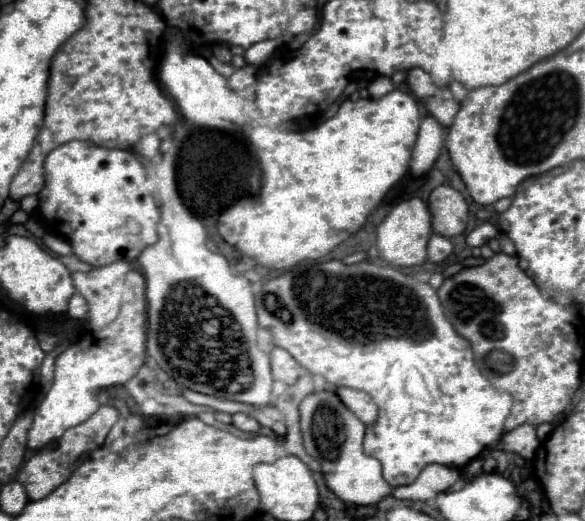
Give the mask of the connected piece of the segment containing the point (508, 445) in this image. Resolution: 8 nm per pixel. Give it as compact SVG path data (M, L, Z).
M522 424L516 430L508 432L500 440L500 448L506 452L514 452L526 460L530 460L536 454L536 448L540 446L540 440L536 438L536 430L530 424Z

